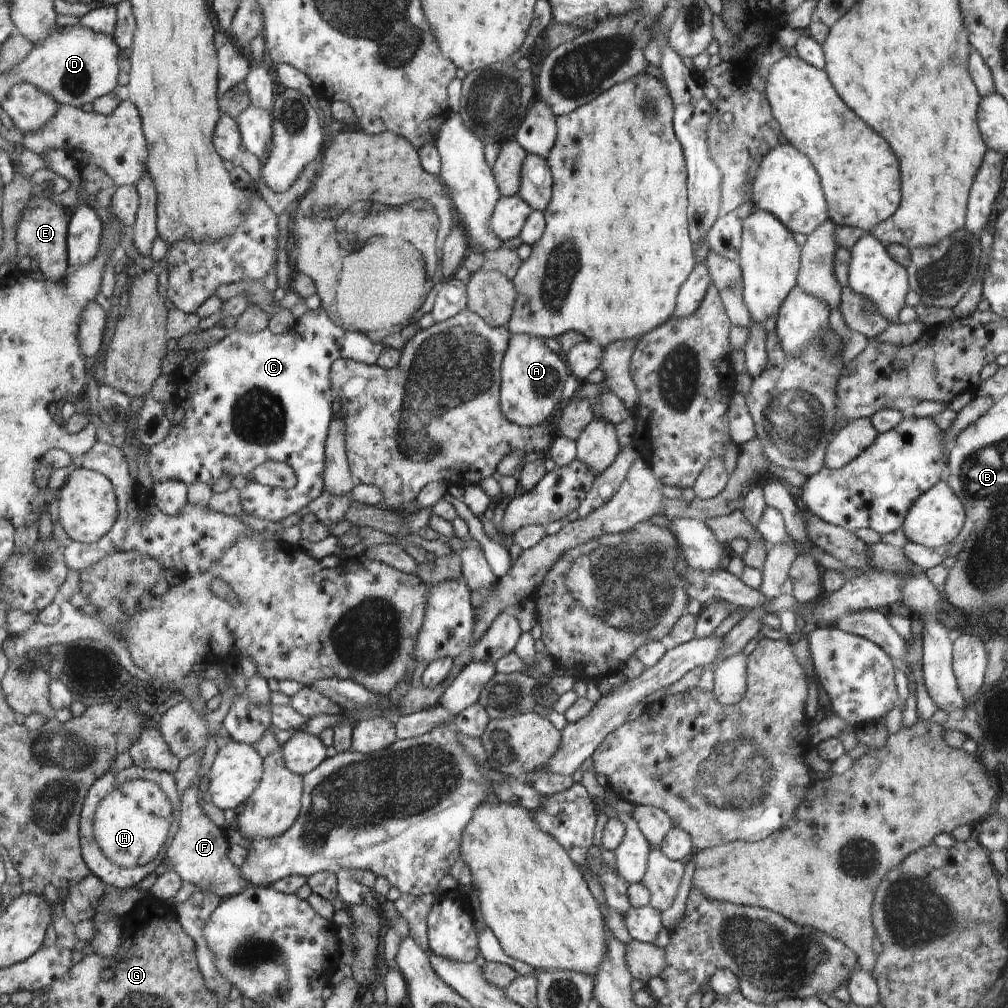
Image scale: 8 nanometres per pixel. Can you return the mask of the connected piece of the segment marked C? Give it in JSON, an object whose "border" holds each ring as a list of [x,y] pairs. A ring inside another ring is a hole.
{"border":[[[320,306],[316,310],[308,309],[306,316],[295,320],[288,332],[284,332],[284,334],[272,334],[267,328],[261,332],[246,334],[246,331],[239,331],[233,328],[231,333],[216,345],[201,351],[193,351],[181,364],[176,373],[177,393],[173,402],[175,406],[182,406],[182,408],[185,409],[184,422],[178,424],[178,426],[172,426],[172,434],[168,436],[168,440],[147,447],[150,454],[150,470],[152,470],[152,474],[154,474],[155,482],[164,482],[172,478],[172,480],[182,480],[189,486],[196,484],[196,482],[206,482],[206,484],[210,484],[210,486],[216,486],[216,484],[222,480],[222,476],[228,476],[230,480],[236,478],[236,476],[244,476],[244,478],[247,478],[248,483],[246,487],[240,489],[239,498],[241,499],[242,508],[244,508],[246,514],[256,516],[256,518],[280,522],[280,520],[284,520],[284,518],[287,518],[290,514],[298,512],[298,510],[304,508],[304,506],[308,506],[312,500],[318,498],[325,488],[325,441],[326,436],[329,436],[328,426],[331,425],[330,422],[333,422],[332,400],[330,400],[330,392],[332,392],[332,390],[330,390],[330,384],[328,384],[328,370],[330,370],[330,364],[333,364],[333,362],[336,362],[338,359],[354,359],[368,366],[376,366],[376,362],[380,360],[382,353],[385,352],[385,348],[385,346],[382,346],[382,343],[373,343],[365,333],[349,331],[343,328],[340,323],[335,323],[329,317],[326,310]],[[266,460],[288,464],[296,473],[296,486],[293,489],[286,490],[272,488],[254,481],[252,479],[254,468],[262,464],[262,462],[266,462]]]}

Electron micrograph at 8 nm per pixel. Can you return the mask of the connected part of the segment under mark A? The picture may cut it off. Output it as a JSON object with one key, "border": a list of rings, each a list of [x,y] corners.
{"border":[[[530,334],[510,335],[508,351],[502,361],[501,406],[504,414],[510,422],[526,428],[544,423],[560,402],[566,376],[566,364],[550,350],[544,339]]]}

